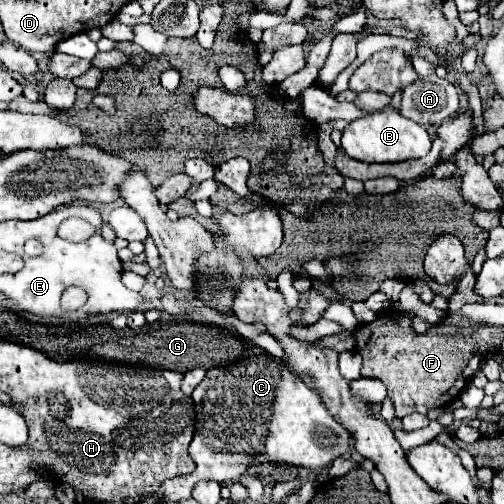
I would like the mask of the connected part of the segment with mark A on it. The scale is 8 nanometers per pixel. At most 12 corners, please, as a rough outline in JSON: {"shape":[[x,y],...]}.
{"shape":[[425,76],[403,88],[399,110],[423,126],[459,112],[459,90]]}

